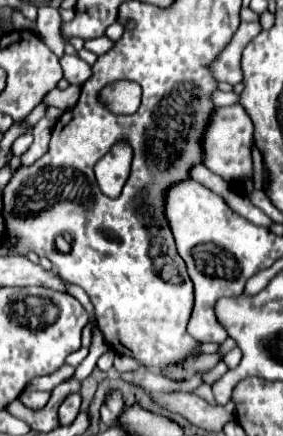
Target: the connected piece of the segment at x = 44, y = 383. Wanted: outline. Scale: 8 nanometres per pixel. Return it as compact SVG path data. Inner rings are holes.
M59 369L51 375L43 375L43 377L35 377L33 381L29 381L27 391L53 391L59 383L63 383L65 379L69 379L73 375L75 369Z

